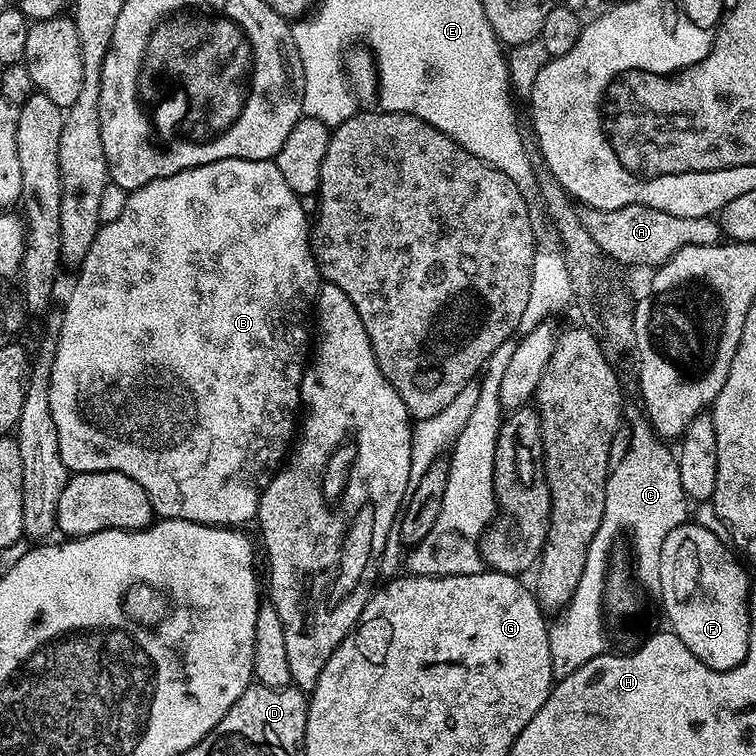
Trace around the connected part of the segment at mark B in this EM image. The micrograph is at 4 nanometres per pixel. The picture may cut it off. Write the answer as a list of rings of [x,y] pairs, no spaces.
[[[226,158],[194,166],[161,180],[152,180],[135,192],[127,193],[127,198],[122,214],[114,221],[101,223],[97,230],[93,245],[79,266],[80,277],[64,304],[64,317],[56,336],[56,357],[52,363],[48,393],[62,462],[72,474],[121,472],[126,478],[134,478],[134,482],[146,490],[153,513],[165,520],[244,526],[247,520],[256,520],[264,472],[271,473],[285,459],[298,428],[296,411],[299,413],[302,408],[300,387],[310,360],[308,320],[310,324],[310,313],[322,283],[320,269],[312,254],[309,213],[308,216],[304,213],[301,197],[286,186],[282,170],[278,170],[272,160]]]

